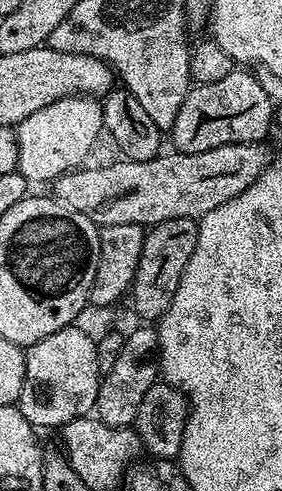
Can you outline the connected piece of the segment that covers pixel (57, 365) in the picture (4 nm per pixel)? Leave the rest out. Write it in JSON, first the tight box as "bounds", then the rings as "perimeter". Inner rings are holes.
{"bounds":[16,325,99,429],"perimeter":[[[71,325],[36,341],[26,351],[24,389],[16,406],[34,428],[60,429],[66,423],[87,418],[95,410],[99,382],[95,336]]]}

